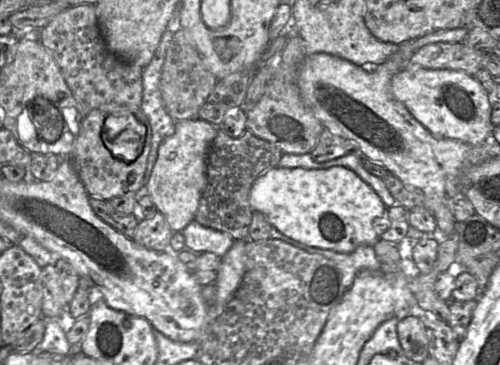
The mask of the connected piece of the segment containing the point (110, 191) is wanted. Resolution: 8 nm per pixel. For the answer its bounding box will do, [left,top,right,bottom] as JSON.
[69,104,152,201]

